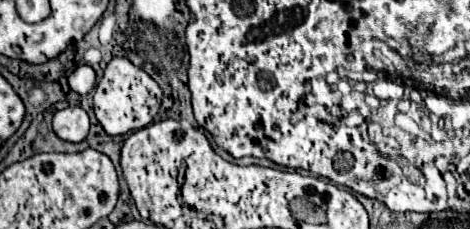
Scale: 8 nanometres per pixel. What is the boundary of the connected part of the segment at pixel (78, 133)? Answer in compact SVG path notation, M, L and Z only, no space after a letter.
M67 107L55 113L53 129L61 139L79 143L89 133L89 117L81 107Z

